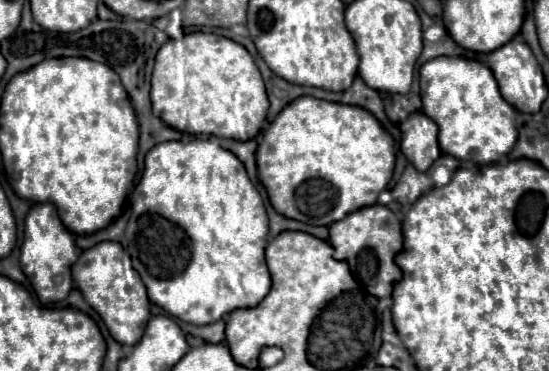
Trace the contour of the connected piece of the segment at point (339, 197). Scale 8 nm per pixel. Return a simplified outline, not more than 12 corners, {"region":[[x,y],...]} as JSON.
{"region":[[299,96],[265,130],[273,208],[329,226],[377,202],[395,142],[361,106]]}

